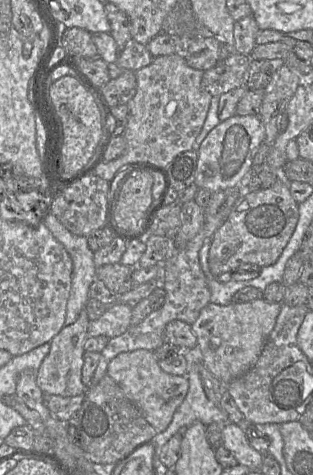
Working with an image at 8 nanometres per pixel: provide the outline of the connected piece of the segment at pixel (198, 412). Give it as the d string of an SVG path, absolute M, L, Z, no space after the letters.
M199 349L184 350L187 361L187 378L189 388L186 397L175 411L172 421L163 432L153 439L156 447L155 455L159 457L161 447L181 428L188 428L193 422L199 421L205 426L211 423L231 423L227 412L215 406L206 396L200 374L197 369Z

